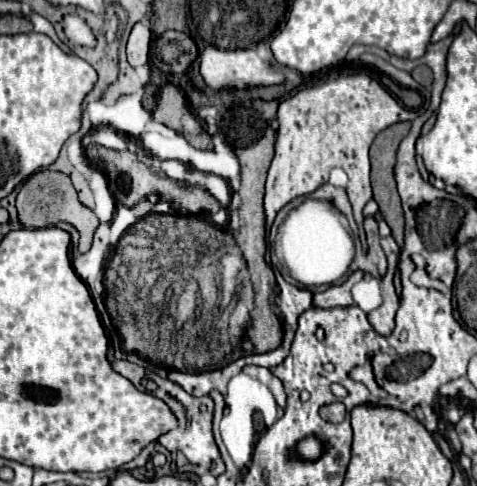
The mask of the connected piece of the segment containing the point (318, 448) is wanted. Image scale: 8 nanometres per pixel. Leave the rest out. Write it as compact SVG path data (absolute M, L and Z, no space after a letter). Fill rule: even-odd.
M306 437L304 441L300 441L296 445L296 453L298 457L302 459L308 459L308 461L314 461L322 455L322 443L316 439L316 437Z

